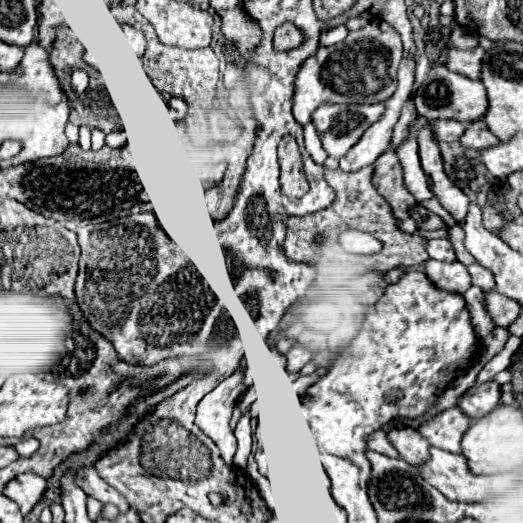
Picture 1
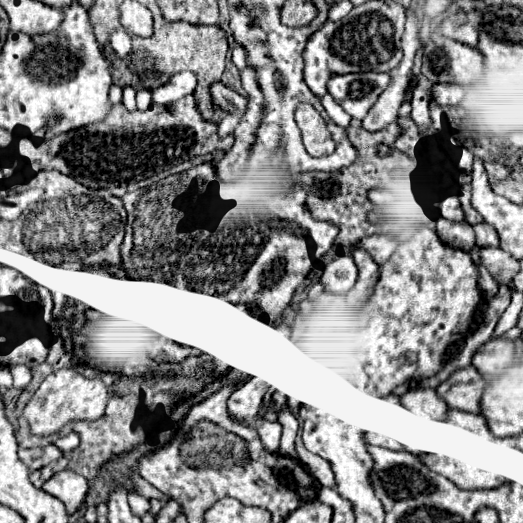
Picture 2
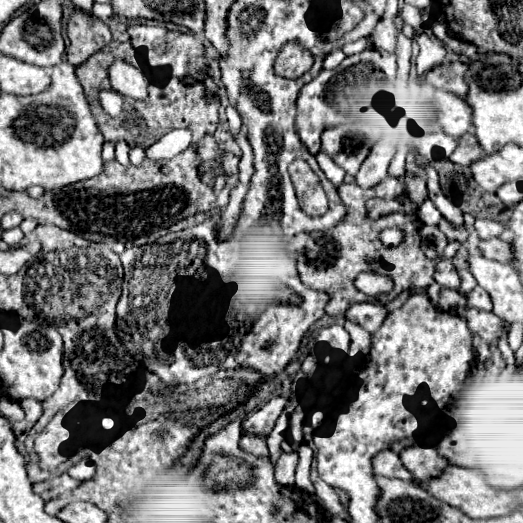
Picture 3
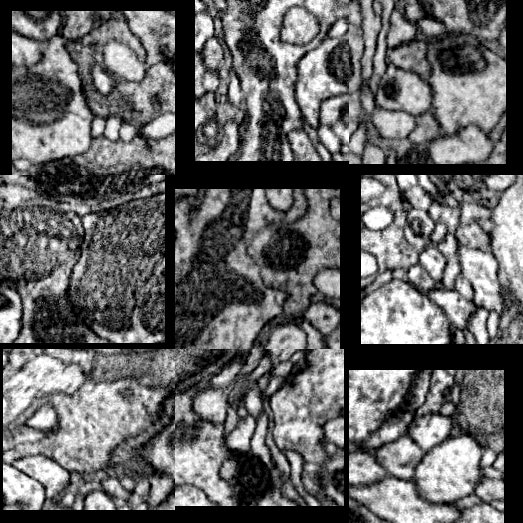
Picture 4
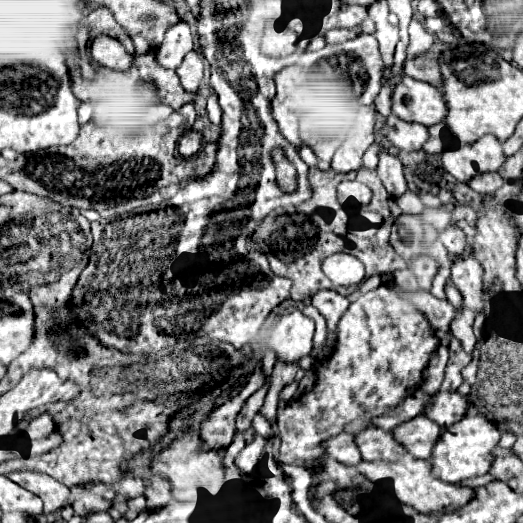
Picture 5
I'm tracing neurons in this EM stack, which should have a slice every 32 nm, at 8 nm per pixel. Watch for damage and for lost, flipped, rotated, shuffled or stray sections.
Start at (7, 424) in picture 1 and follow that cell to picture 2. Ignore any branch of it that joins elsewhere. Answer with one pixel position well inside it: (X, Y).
(67, 397)

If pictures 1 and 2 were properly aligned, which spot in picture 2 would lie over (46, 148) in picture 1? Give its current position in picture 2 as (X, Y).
(92, 115)

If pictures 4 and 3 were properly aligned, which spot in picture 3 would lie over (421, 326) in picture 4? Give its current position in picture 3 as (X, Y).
(442, 342)

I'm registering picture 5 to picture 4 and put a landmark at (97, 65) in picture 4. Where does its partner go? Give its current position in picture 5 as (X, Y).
(86, 55)

